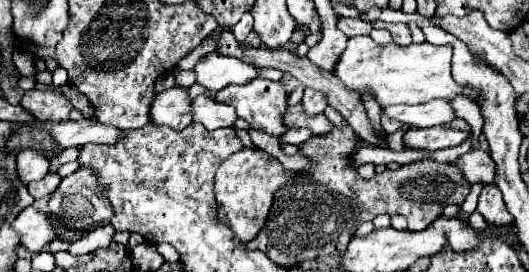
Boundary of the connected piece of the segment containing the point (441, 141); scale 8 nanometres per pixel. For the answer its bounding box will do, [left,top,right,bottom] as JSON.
[404,118,470,150]

